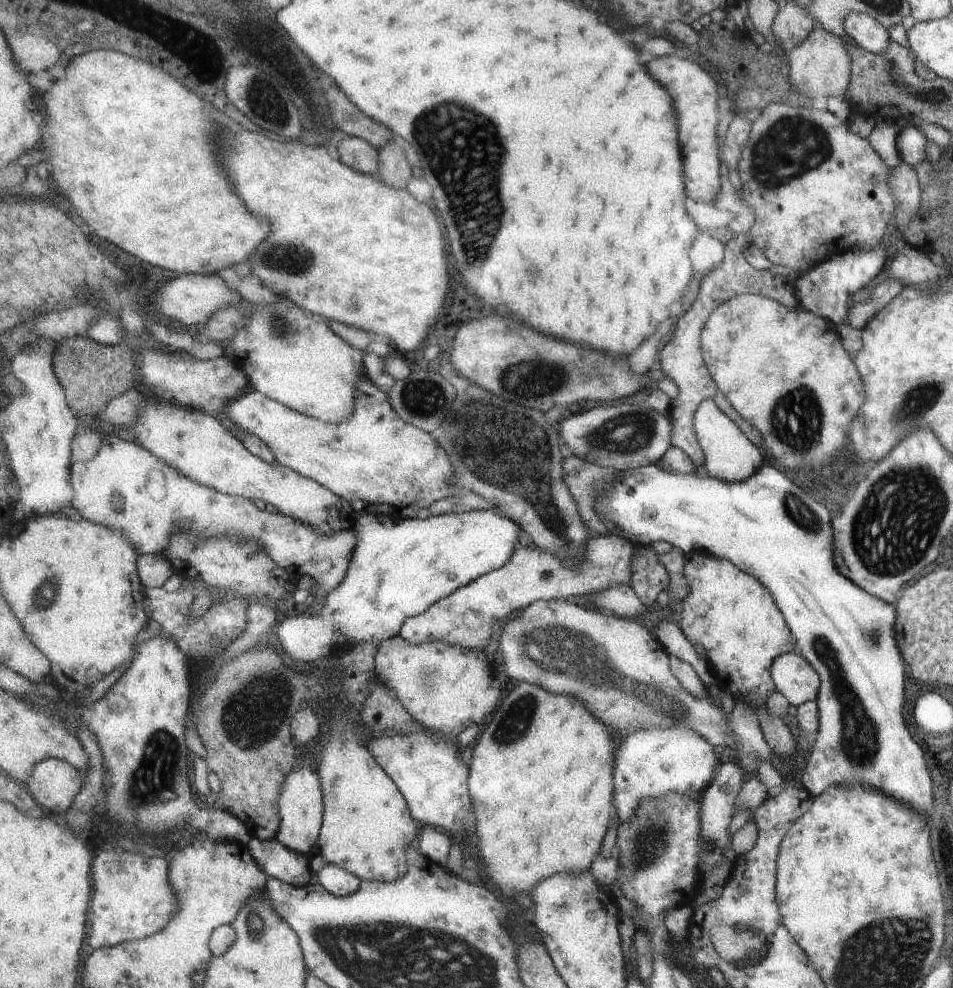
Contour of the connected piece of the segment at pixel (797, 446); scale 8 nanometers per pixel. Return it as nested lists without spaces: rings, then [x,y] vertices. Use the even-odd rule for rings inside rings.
[[[751,293],[742,294],[733,297],[730,301],[725,301],[719,305],[708,318],[705,328],[701,334],[702,354],[704,354],[704,362],[708,366],[709,374],[713,378],[713,382],[720,388],[721,394],[732,404],[734,410],[743,416],[761,432],[761,438],[764,438],[763,451],[768,452],[778,463],[778,468],[802,468],[802,466],[828,466],[830,460],[840,452],[844,446],[849,445],[849,431],[852,422],[859,414],[862,404],[866,401],[865,387],[863,386],[858,370],[854,365],[852,356],[842,347],[839,334],[836,332],[834,323],[826,321],[824,318],[811,314],[803,308],[792,311],[785,308],[782,304],[775,302],[767,297],[754,295]]]

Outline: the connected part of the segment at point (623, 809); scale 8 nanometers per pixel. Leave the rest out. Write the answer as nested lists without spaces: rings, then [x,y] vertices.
[[[676,726],[670,730],[641,729],[622,738],[622,744],[618,746],[617,765],[614,770],[616,780],[616,798],[614,798],[621,824],[634,822],[638,818],[638,810],[642,810],[644,799],[670,798],[670,794],[688,794],[694,800],[701,800],[701,793],[710,785],[716,776],[716,770],[720,766],[720,758],[714,752],[714,746],[706,742],[702,735],[686,726]]]

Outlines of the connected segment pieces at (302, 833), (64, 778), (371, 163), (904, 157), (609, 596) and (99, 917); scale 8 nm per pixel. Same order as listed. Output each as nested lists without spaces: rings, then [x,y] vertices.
[[[297,764],[296,770],[286,778],[286,788],[282,790],[282,824],[278,839],[290,850],[311,856],[312,848],[319,844],[321,838],[325,825],[325,812],[325,791],[321,774],[312,770],[312,766]]]
[[[64,759],[45,760],[34,768],[32,778],[27,785],[33,791],[37,801],[46,808],[47,813],[68,813],[85,788],[84,772]]]
[[[350,136],[342,141],[336,154],[345,164],[363,174],[376,176],[379,172],[381,157],[378,148],[361,137]]]
[[[907,125],[896,140],[896,149],[899,150],[901,162],[914,169],[917,164],[926,161],[925,147],[929,142],[918,127]]]
[[[617,585],[602,593],[590,594],[587,606],[626,619],[636,618],[649,609],[632,586],[623,585]]]
[[[101,851],[93,862],[92,946],[106,948],[141,941],[164,932],[178,912],[182,898],[170,878],[170,858],[134,854],[132,851]]]

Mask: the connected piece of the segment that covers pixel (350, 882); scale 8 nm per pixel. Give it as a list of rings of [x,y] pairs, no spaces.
[[[336,864],[324,867],[326,870],[318,873],[319,880],[334,896],[346,898],[361,889],[363,880],[357,874]]]

